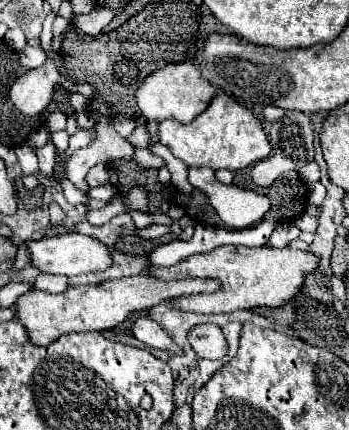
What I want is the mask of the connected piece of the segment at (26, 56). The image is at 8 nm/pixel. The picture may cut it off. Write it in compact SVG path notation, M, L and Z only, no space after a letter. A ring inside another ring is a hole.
M23 47L19 51L19 63L25 65L27 69L33 69L33 67L39 67L45 63L45 53L41 47Z

